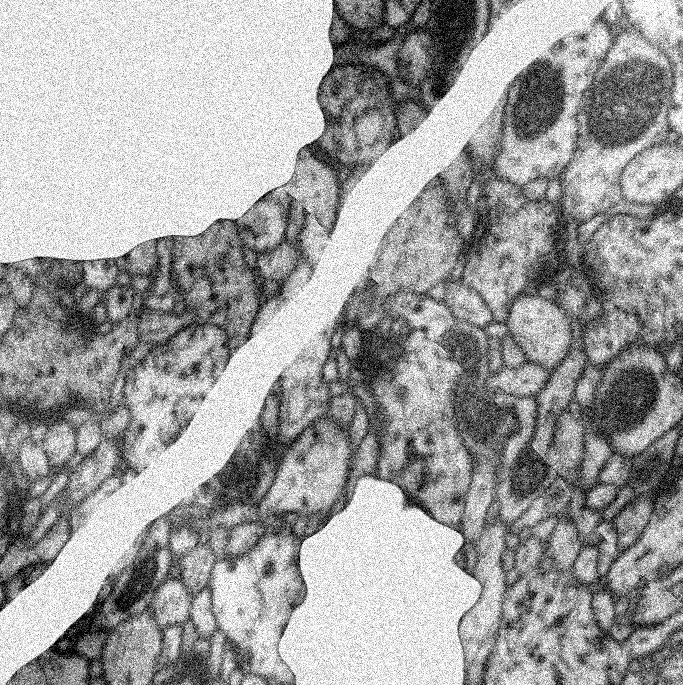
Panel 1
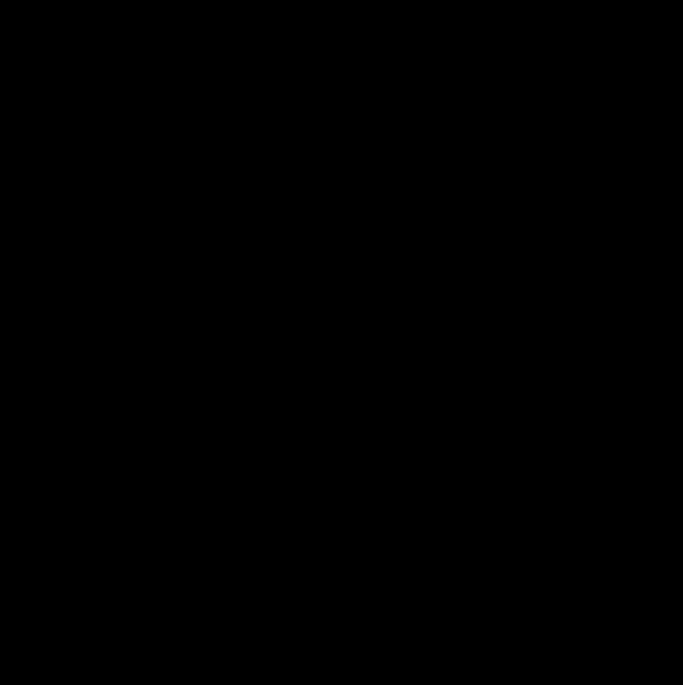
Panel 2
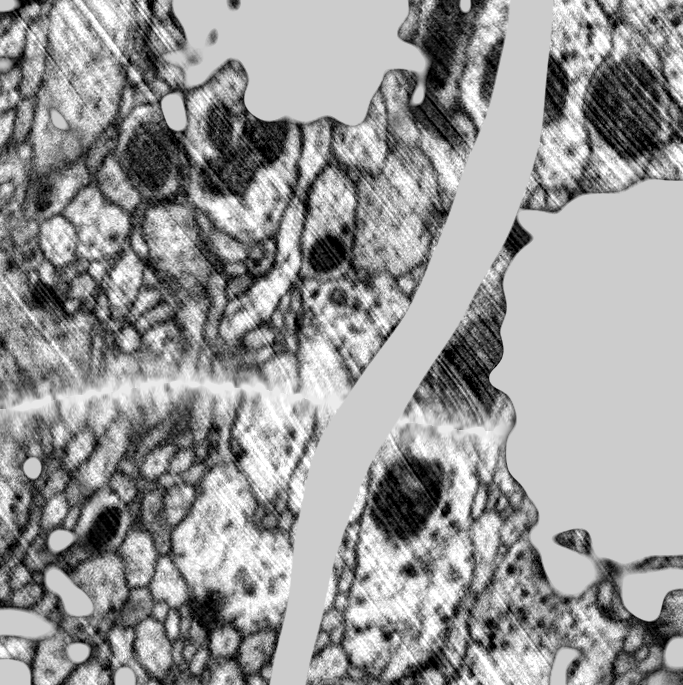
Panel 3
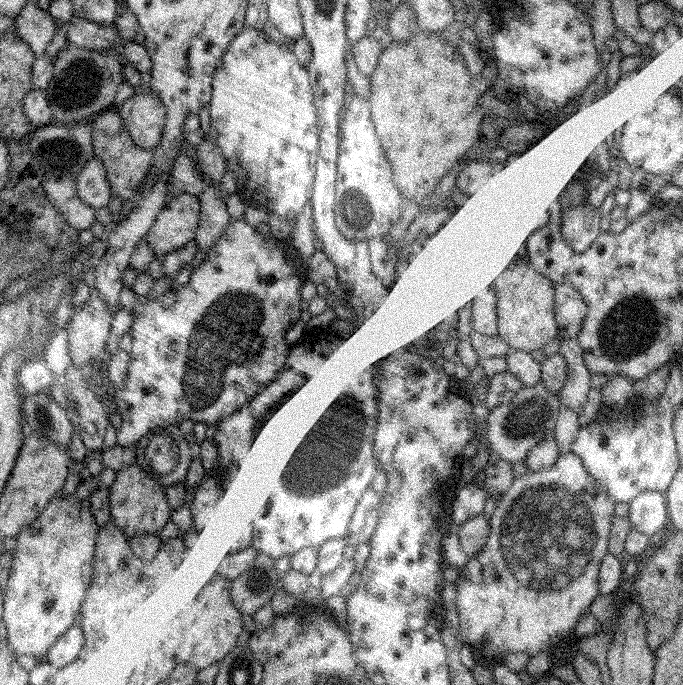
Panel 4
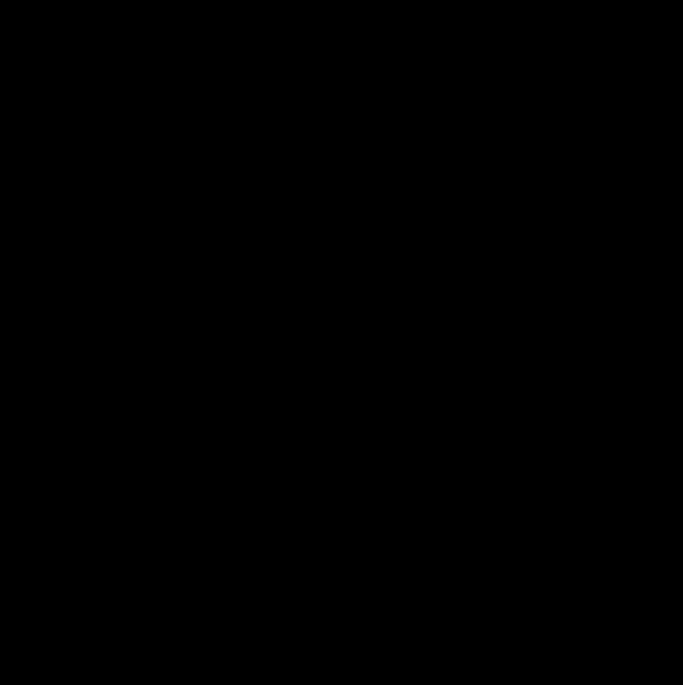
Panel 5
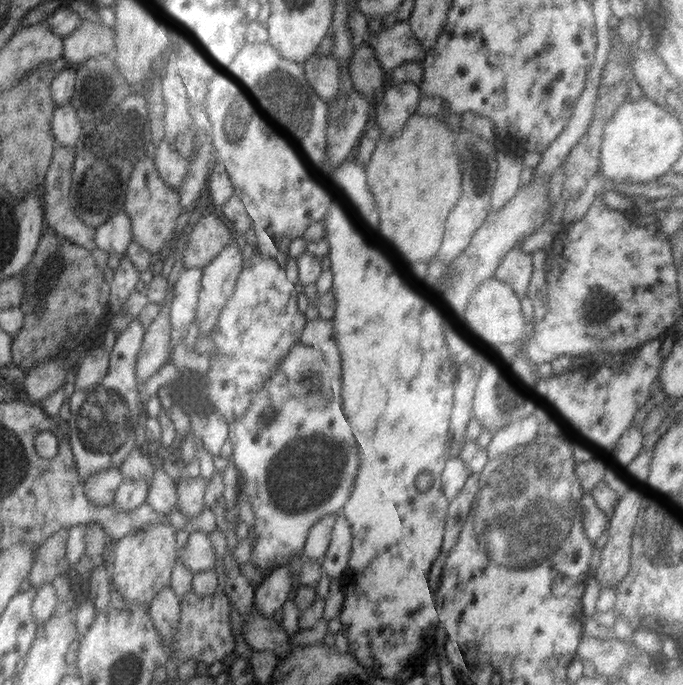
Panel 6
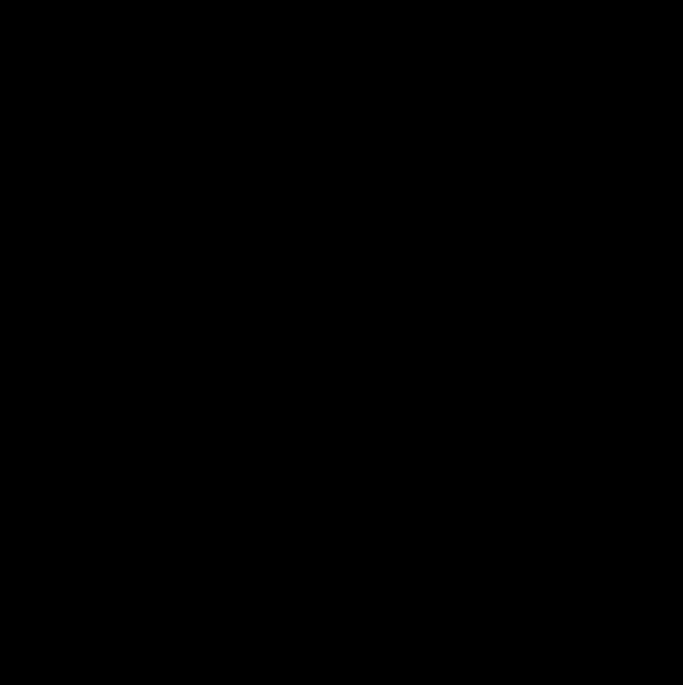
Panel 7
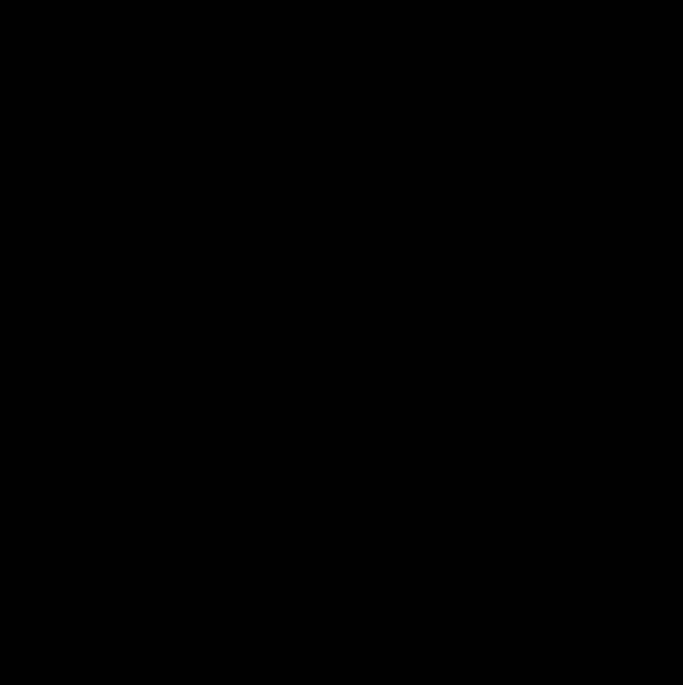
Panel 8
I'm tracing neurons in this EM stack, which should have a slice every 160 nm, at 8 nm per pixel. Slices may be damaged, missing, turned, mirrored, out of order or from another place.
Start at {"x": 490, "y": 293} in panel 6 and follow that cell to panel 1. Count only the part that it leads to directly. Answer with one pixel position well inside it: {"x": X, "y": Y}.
{"x": 543, "y": 329}

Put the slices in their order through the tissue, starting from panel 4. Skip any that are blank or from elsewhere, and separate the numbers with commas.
4, 6, 3, 1

